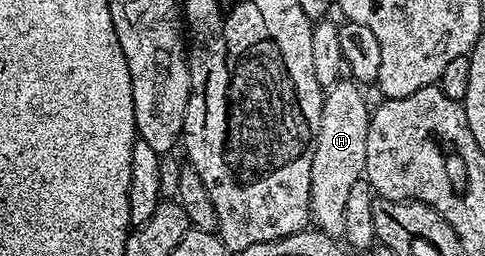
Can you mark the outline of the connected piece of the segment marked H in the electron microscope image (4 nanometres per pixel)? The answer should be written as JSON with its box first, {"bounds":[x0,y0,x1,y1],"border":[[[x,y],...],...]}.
{"bounds":[310,78,370,238],"border":[[[348,78],[337,80],[333,88],[324,92],[314,162],[310,162],[310,220],[319,231],[333,238],[343,237],[346,197],[354,182],[364,176],[370,104],[360,92],[363,92],[361,85]]]}

